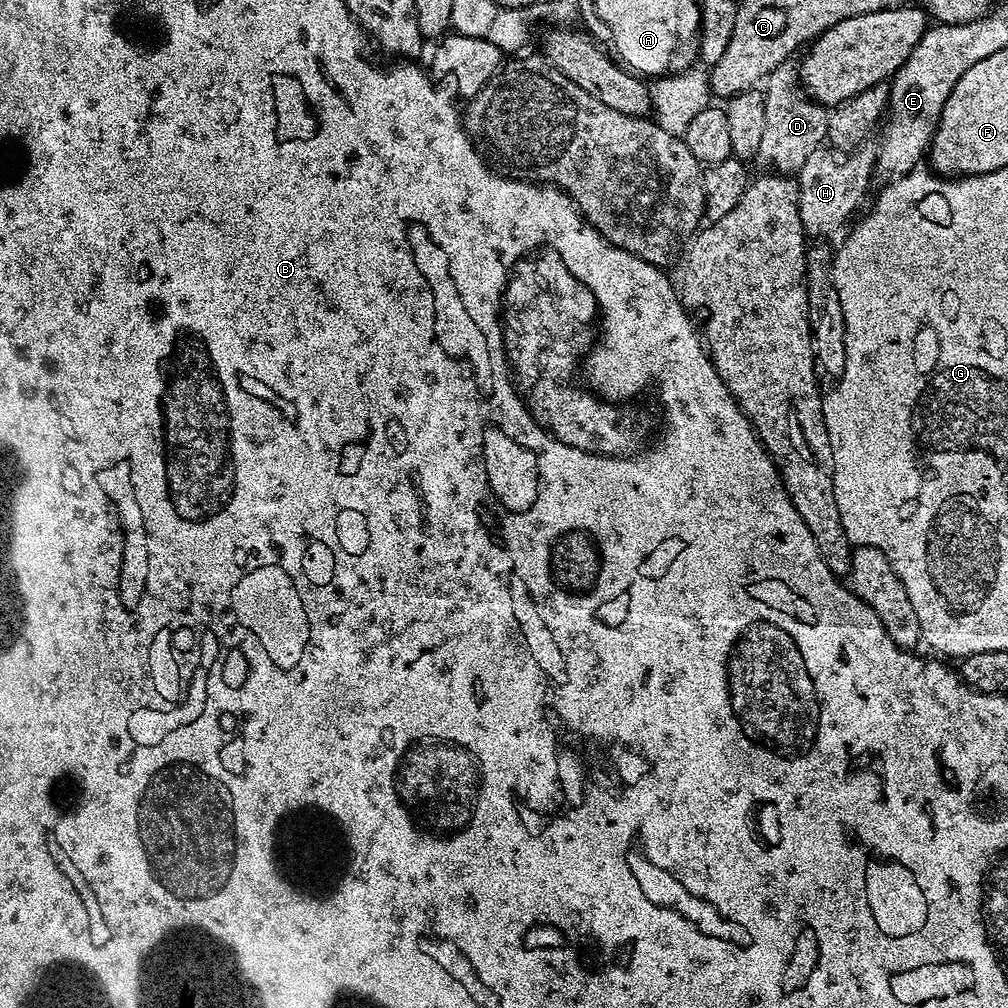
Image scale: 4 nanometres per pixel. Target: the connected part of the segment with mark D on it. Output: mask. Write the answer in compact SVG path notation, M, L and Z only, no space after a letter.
M785 62L777 66L762 84L766 127L762 129L758 160L780 174L799 172L802 162L806 162L806 158L810 158L810 154L828 139L829 109L809 97L800 83L799 71L790 65Z

